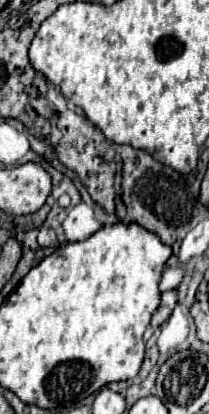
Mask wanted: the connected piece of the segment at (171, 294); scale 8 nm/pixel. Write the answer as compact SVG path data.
M167 290L161 294L161 304L157 308L157 312L151 318L151 326L161 326L173 312L173 308L177 306L177 290Z

